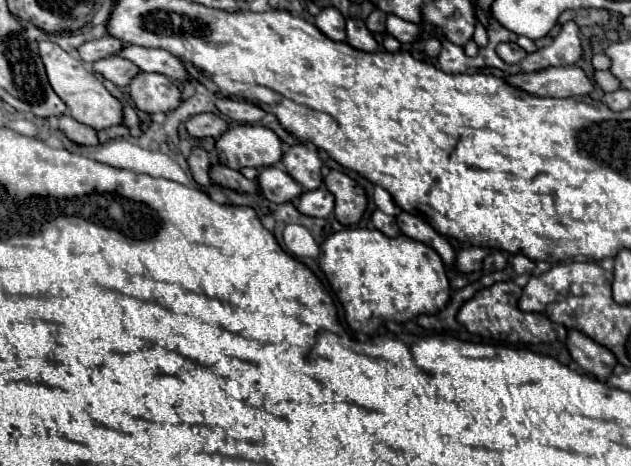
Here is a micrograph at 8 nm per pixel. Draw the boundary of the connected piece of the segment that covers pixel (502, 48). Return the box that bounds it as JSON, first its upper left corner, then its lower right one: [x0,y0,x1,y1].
[496,43,528,64]

